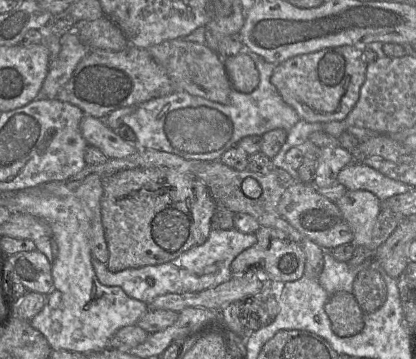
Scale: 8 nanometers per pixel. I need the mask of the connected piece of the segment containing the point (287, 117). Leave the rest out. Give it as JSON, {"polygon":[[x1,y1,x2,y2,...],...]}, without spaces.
{"polygon":[[248,48,242,52,249,55,259,72,259,83,249,93,231,89,228,103,221,104,185,91,175,91,168,95,145,101,136,110,125,116,123,123,131,127,137,136,140,149,155,149,178,155,187,160,216,161,229,148,237,145,246,136,259,135,274,129,284,129,287,137,278,153,271,159,275,168,287,171,298,180,298,174,285,161,285,153,308,140,311,133,322,131,322,123,308,123,300,120,296,111,283,101,270,82,275,64,265,61]]}

